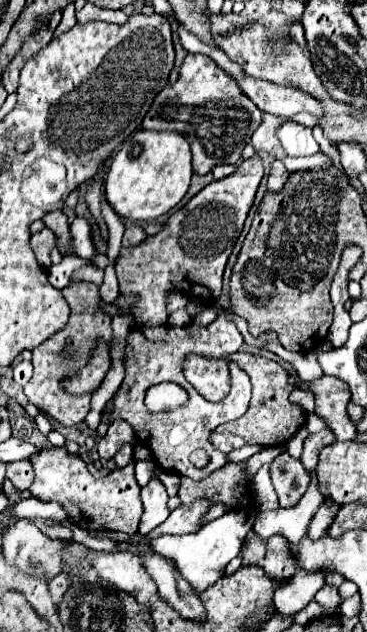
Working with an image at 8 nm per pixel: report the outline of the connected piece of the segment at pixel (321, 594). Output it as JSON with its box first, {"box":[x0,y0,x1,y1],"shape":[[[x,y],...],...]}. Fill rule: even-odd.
{"box":[315,585,339,611],"shape":[[[323,585],[323,587],[317,591],[315,601],[319,601],[327,611],[333,611],[333,607],[339,605],[339,593],[337,593],[337,587],[333,587],[333,585]]]}

